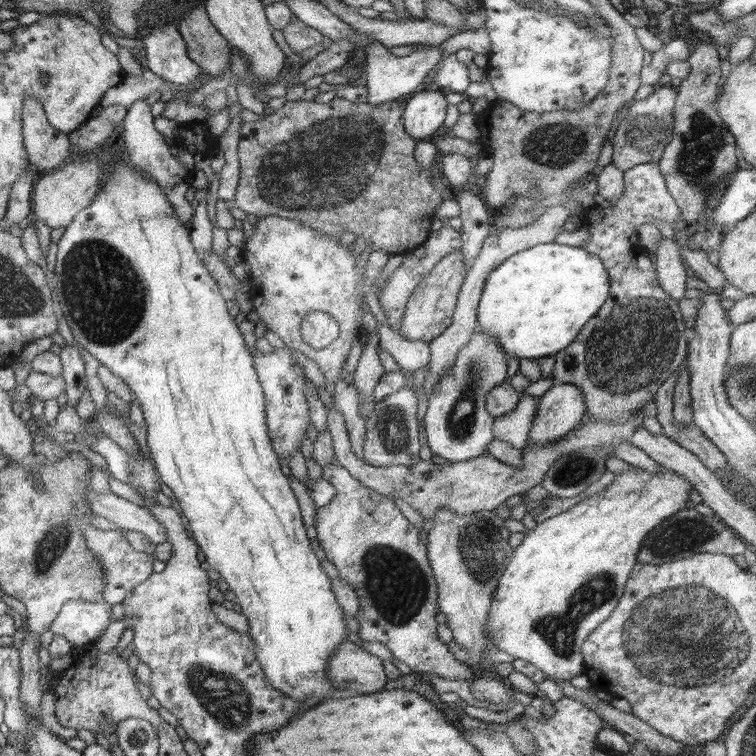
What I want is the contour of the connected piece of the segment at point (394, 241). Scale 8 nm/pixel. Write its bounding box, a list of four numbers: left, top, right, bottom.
[232,95,445,255]

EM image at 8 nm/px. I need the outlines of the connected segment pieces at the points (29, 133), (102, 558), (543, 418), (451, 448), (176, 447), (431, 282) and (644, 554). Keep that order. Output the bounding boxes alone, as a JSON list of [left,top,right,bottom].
[[23,96,71,173],[77,519,156,606],[528,382,587,447],[423,329,506,462],[54,152,348,700],[400,248,468,343],[637,507,750,564]]

